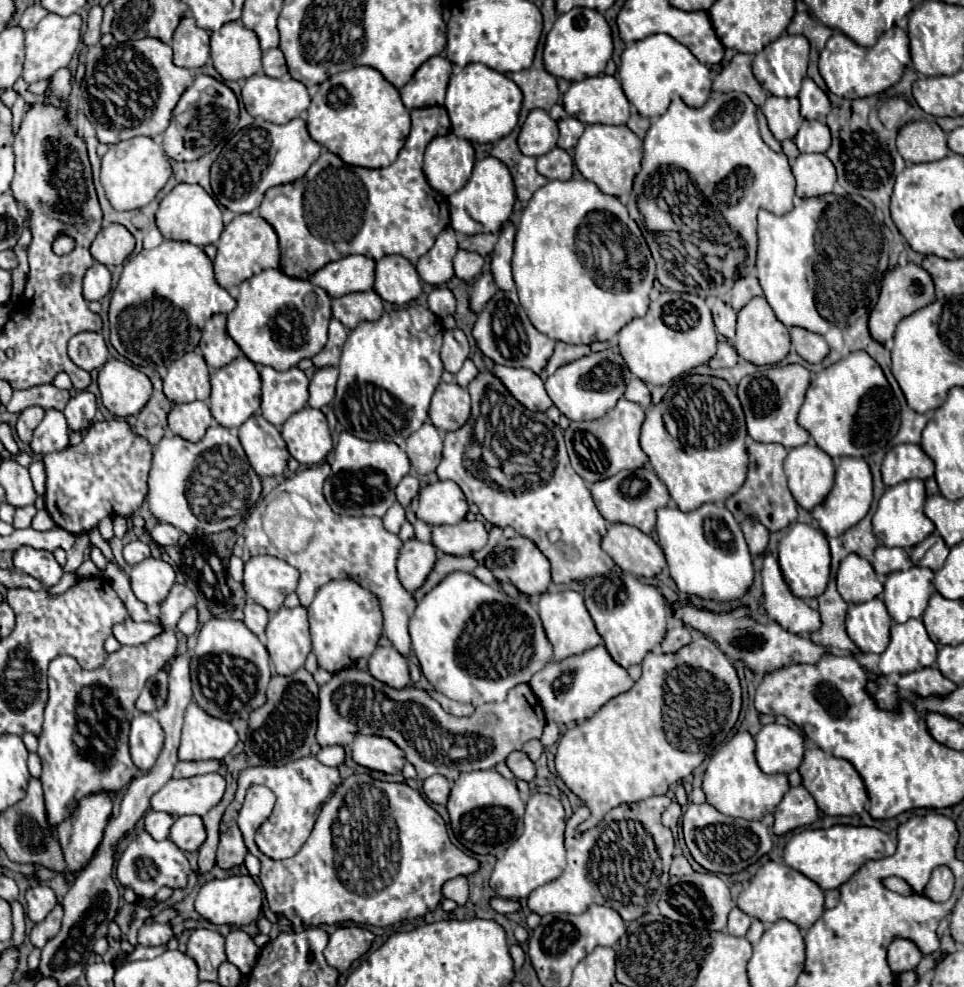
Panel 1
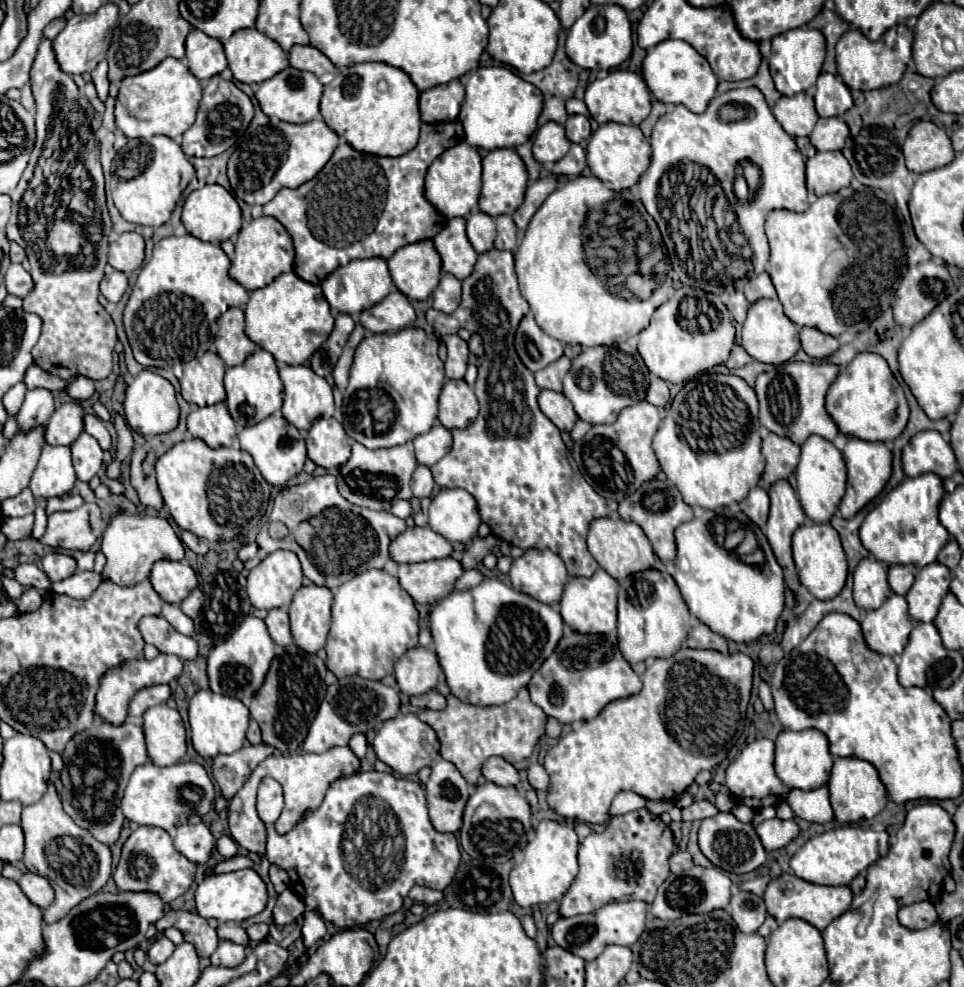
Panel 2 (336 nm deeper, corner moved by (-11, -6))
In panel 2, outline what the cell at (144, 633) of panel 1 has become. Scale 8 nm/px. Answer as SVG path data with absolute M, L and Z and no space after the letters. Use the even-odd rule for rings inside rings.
M144 616L138 622L138 630L144 642L154 644L164 654L174 654L180 660L194 660L198 656L196 640L176 632L162 616Z

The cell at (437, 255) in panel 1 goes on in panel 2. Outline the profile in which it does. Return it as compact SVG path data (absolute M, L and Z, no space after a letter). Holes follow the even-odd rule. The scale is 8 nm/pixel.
M450 218L446 226L434 236L434 246L442 256L442 270L464 280L472 274L478 260L476 250L466 238L466 220Z

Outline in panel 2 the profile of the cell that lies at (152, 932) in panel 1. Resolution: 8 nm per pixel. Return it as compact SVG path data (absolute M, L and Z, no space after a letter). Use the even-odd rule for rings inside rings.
M158 936L152 948L148 950L148 958L152 964L162 964L172 952L174 952L174 944L166 936Z

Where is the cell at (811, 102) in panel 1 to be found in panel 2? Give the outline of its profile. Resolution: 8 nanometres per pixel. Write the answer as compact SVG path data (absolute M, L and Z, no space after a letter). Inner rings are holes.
M820 74L816 82L816 112L822 118L842 116L848 108L852 108L850 88L836 74Z

